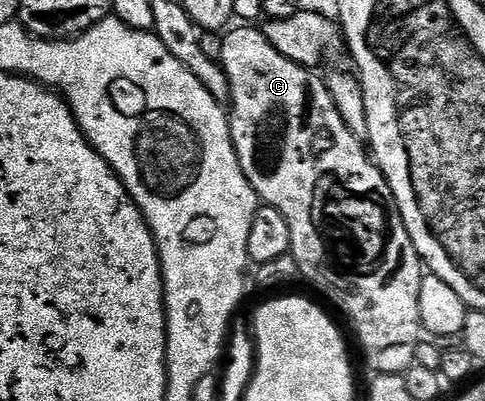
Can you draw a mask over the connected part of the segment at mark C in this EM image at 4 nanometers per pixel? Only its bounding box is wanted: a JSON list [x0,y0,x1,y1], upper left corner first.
[219,25,427,376]

